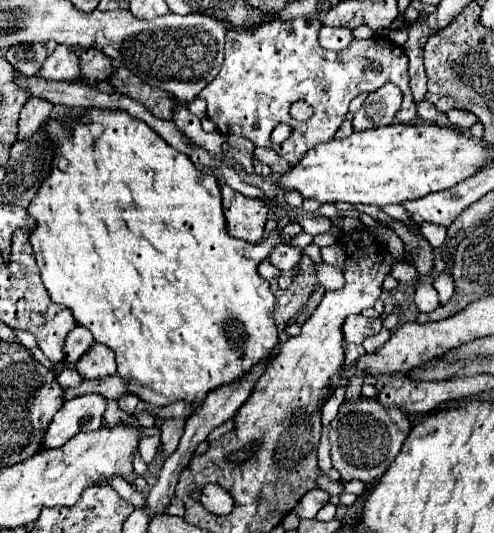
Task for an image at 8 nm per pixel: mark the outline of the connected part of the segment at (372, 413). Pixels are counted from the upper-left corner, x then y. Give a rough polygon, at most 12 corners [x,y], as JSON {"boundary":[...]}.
{"boundary":[[376,399],[340,405],[330,425],[340,481],[372,483],[412,423]]}

